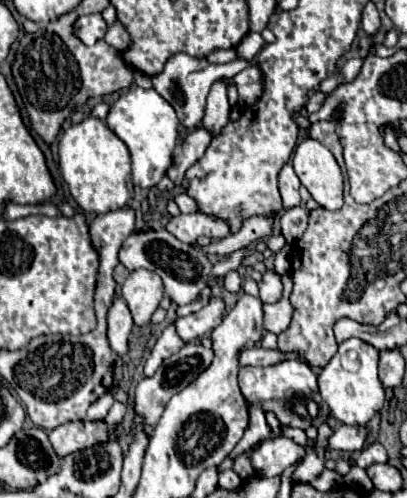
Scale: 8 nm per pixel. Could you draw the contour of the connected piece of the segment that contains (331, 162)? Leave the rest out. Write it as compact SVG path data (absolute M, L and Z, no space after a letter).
M305 138L293 152L293 168L319 206L327 210L343 206L343 172L329 148Z

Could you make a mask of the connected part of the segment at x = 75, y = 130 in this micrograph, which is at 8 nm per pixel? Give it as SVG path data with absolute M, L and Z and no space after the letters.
M89 116L63 132L59 140L59 168L71 196L85 212L105 214L121 210L133 198L129 150L99 118Z

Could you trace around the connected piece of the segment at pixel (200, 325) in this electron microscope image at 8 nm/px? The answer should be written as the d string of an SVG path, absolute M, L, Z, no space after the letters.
M211 298L211 302L199 312L175 320L175 330L183 342L191 342L205 336L221 320L223 320L223 302L219 298Z

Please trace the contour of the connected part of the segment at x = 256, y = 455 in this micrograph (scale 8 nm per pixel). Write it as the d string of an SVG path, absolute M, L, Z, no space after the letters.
M281 436L261 442L259 448L251 454L251 464L257 474L271 478L271 476L279 476L287 466L295 464L303 456L305 456L303 446Z

